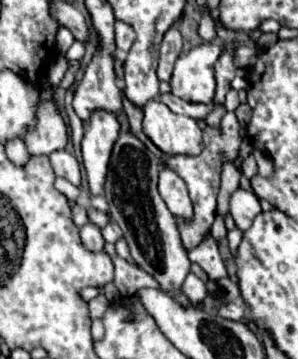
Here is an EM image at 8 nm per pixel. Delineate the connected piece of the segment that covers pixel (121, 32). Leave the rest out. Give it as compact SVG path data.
M116 22L116 30L114 30L114 42L116 42L116 48L128 52L130 46L134 44L134 38L136 38L136 34L134 34L134 30L132 30L128 24Z

